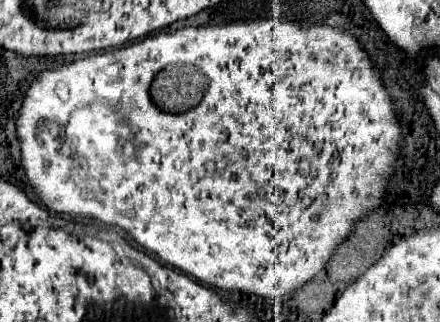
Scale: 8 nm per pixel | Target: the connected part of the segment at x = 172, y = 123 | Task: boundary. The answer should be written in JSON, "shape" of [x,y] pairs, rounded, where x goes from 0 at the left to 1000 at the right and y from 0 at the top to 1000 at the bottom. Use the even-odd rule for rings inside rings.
{"shape":[[[618,50],[609,59],[534,68],[516,81],[416,87],[389,106],[357,106],[330,118],[325,130],[270,155],[216,168],[207,180],[175,186],[166,199],[125,217],[102,217],[84,236],[84,248],[70,261],[70,273],[57,292],[39,366],[39,422],[48,435],[48,491],[52,491],[52,522],[61,534],[61,553],[70,559],[75,584],[89,596],[93,621],[107,634],[111,652],[130,665],[198,671],[198,677],[220,677],[239,696],[261,696],[284,720],[293,720],[311,745],[311,758],[320,758],[325,770],[361,795],[366,814],[398,826],[466,882],[507,901],[539,901],[539,907],[620,925],[620,919],[643,919],[666,894],[680,894],[689,876],[707,870],[748,807],[766,758],[789,739],[802,689],[839,665],[866,634],[866,609],[875,602],[875,578],[884,540],[893,534],[898,491],[907,472],[902,447],[911,435],[911,404],[893,354],[893,317],[875,286],[861,230],[848,217],[839,174],[798,106],[752,81],[689,87],[675,75],[657,75],[657,65],[643,53]],[[411,193],[425,199],[439,193],[434,205],[443,205],[448,217],[457,217],[461,236],[470,236],[475,267],[448,335],[434,335],[411,354],[370,348],[339,304],[343,248],[361,217]],[[820,323],[834,335],[830,348],[834,373],[820,373]]]}

